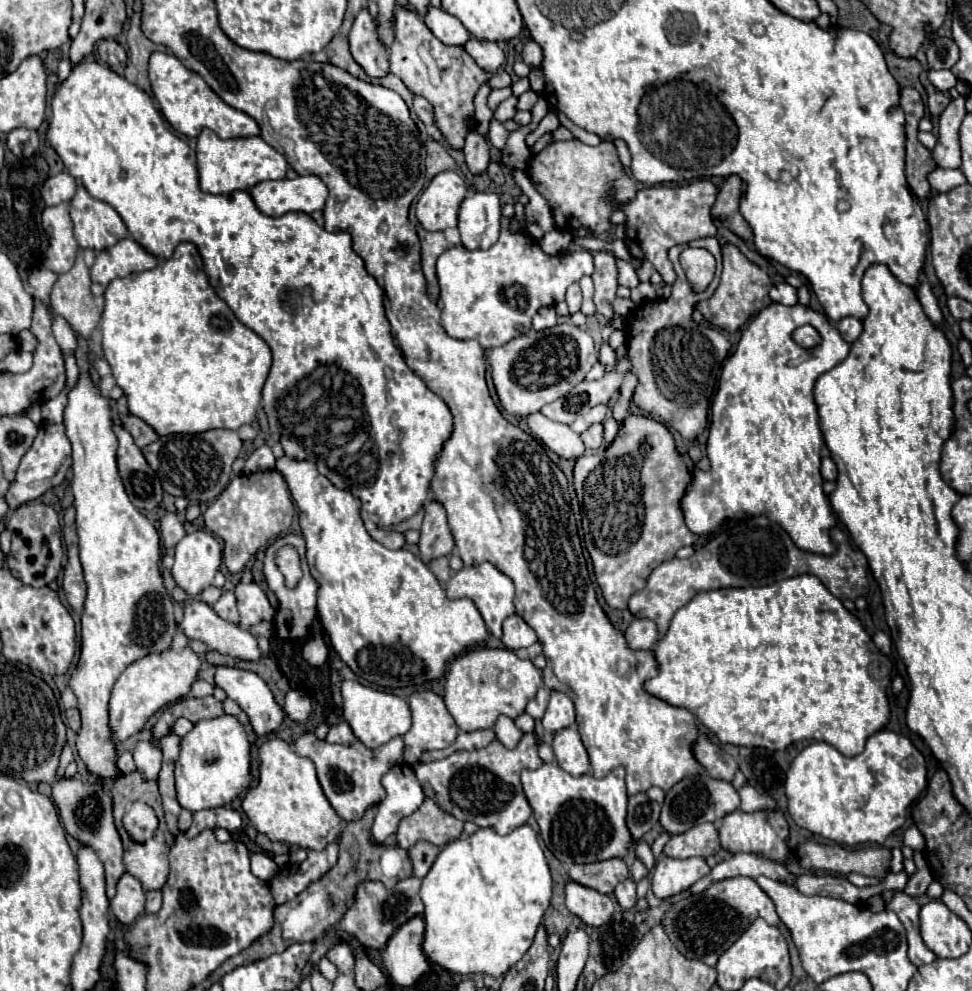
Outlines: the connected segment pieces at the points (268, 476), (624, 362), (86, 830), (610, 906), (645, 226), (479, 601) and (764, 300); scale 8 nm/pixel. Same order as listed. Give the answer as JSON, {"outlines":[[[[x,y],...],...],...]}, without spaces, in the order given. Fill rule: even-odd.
{"outlines":[[[[276,470],[254,472],[250,476],[234,476],[228,488],[204,512],[206,528],[224,540],[224,564],[232,574],[242,572],[248,560],[260,548],[264,548],[270,538],[276,538],[280,532],[284,532],[290,526],[292,516],[294,506],[290,492],[282,474],[278,474]]],[[[620,346],[616,350],[620,364],[616,366],[614,372],[604,374],[604,378],[596,380],[596,382],[582,382],[580,386],[576,386],[572,390],[572,394],[586,394],[586,400],[582,402],[582,408],[592,408],[596,404],[608,404],[610,398],[618,392],[618,386],[622,382],[624,372],[630,372],[630,362],[626,358],[626,346]]],[[[60,778],[52,786],[52,800],[58,806],[60,820],[64,822],[64,828],[70,836],[74,836],[78,842],[88,844],[96,850],[98,858],[102,860],[106,868],[106,896],[112,900],[116,894],[116,884],[120,876],[126,872],[126,866],[122,862],[122,842],[114,826],[112,818],[112,798],[102,788],[100,782],[86,784],[76,778]]],[[[576,882],[566,884],[566,908],[588,926],[602,926],[614,914],[614,902],[606,894],[594,894]]],[[[696,180],[682,186],[652,186],[636,194],[634,202],[628,202],[620,210],[626,212],[626,246],[638,260],[648,260],[656,266],[666,284],[674,284],[676,272],[668,260],[668,250],[676,244],[688,244],[698,238],[716,236],[716,226],[710,216],[710,208],[718,196],[718,190],[708,180]]],[[[490,562],[480,564],[480,566],[472,566],[472,568],[462,568],[460,572],[456,572],[446,584],[446,596],[450,600],[470,598],[476,604],[478,612],[482,614],[482,618],[494,638],[502,636],[504,618],[514,614],[514,584],[508,576],[504,576],[500,570],[496,570]]],[[[726,244],[722,248],[722,282],[718,284],[716,292],[712,294],[712,298],[704,300],[698,304],[698,310],[704,314],[708,312],[708,316],[704,316],[710,324],[712,322],[720,322],[724,324],[722,330],[726,332],[736,332],[738,328],[742,328],[752,316],[756,316],[762,308],[770,306],[772,300],[768,296],[770,288],[772,288],[772,282],[768,278],[768,274],[764,270],[760,270],[754,262],[750,262],[736,246],[732,244]],[[726,318],[730,318],[730,326],[726,326]]]]}

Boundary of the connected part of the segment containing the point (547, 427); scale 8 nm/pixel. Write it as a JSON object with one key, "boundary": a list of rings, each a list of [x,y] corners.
{"boundary":[[[540,412],[530,414],[526,418],[532,434],[542,440],[550,450],[554,450],[560,458],[580,458],[584,454],[584,442],[582,438],[572,432],[566,424],[558,424],[554,420],[548,420]]]}

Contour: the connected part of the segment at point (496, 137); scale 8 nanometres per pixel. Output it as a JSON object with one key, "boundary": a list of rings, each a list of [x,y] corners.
{"boundary":[[[490,120],[488,140],[490,140],[492,146],[496,146],[498,150],[502,150],[504,144],[506,144],[506,140],[508,140],[508,134],[510,134],[510,132],[502,126],[502,122],[498,122],[498,120]]]}

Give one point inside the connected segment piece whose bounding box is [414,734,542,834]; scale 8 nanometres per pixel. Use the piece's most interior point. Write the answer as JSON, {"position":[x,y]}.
{"position":[483,786]}

